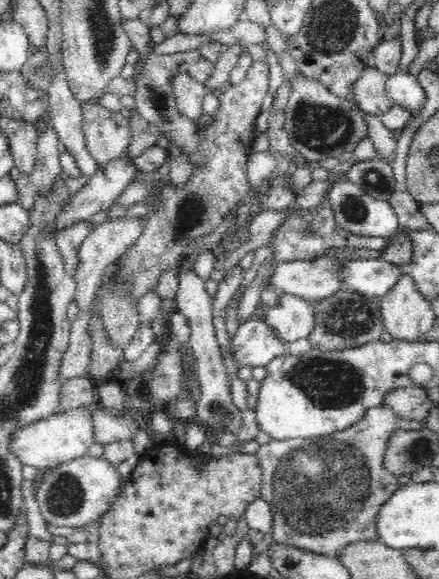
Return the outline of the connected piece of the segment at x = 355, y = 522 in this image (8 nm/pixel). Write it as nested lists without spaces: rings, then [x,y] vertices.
[[[386,401],[369,407],[354,425],[323,436],[296,437],[287,440],[274,439],[262,445],[256,453],[260,467],[261,498],[269,503],[272,514],[272,541],[279,547],[294,548],[304,553],[340,557],[352,545],[374,541],[384,544],[380,534],[379,518],[385,503],[401,489],[399,477],[387,469],[386,453],[401,417],[396,408]]]

